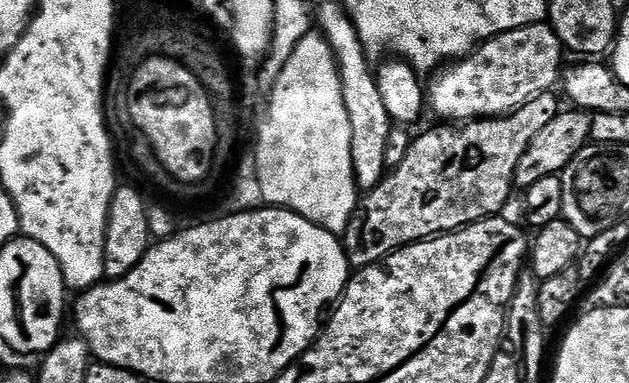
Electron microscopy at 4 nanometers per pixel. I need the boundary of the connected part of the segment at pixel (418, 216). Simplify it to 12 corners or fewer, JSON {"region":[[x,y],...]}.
{"region":[[562,112],[432,129],[362,201],[353,270],[503,214],[518,159]]}

